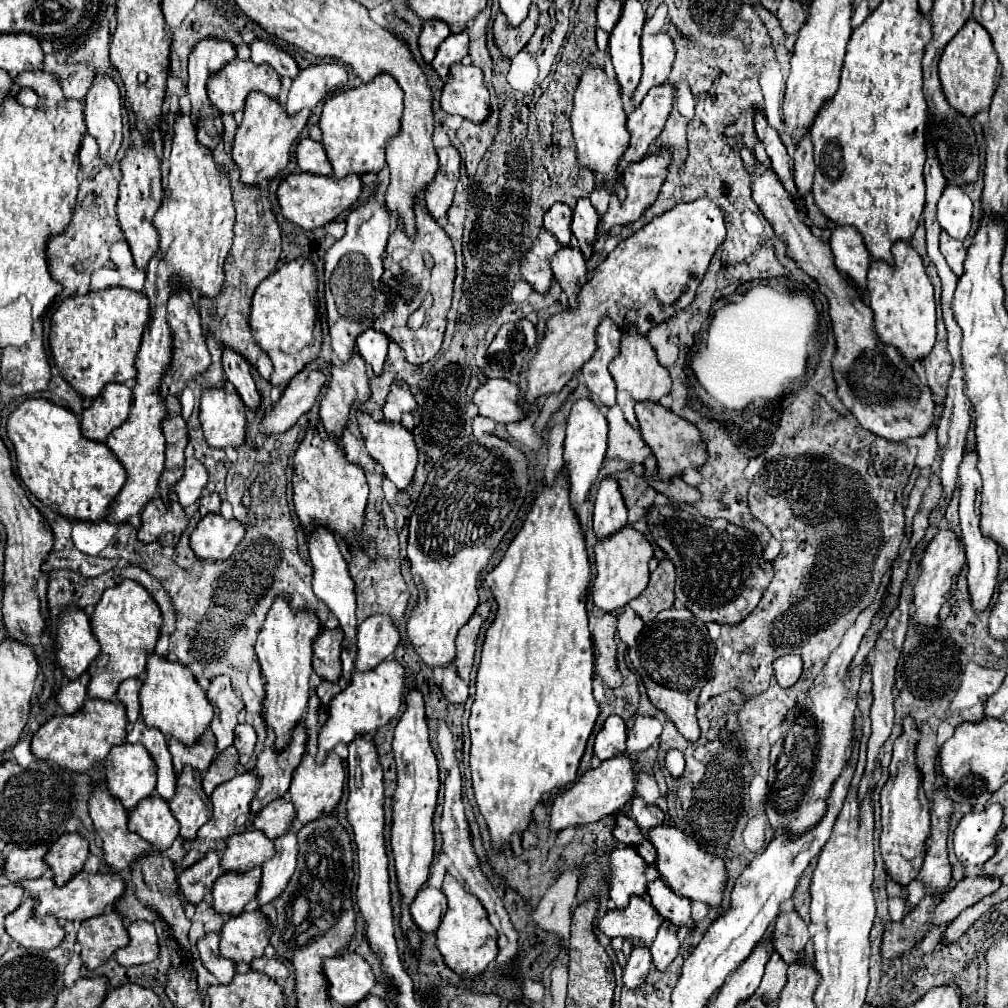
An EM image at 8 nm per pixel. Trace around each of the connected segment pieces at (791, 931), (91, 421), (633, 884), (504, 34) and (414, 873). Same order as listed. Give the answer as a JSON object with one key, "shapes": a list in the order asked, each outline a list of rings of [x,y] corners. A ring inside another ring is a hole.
{"shapes":[[[[795,910],[785,912],[775,920],[773,946],[787,964],[795,964],[805,954],[809,940],[811,936],[807,924],[801,920],[801,916]]],[[[107,384],[89,408],[83,410],[81,430],[89,440],[105,442],[111,430],[121,426],[131,410],[131,390],[125,384]]],[[[631,846],[611,850],[605,884],[609,886],[609,898],[617,904],[617,908],[625,908],[633,894],[645,894],[645,866],[647,862]]],[[[535,4],[531,6],[529,16],[525,18],[525,22],[519,28],[507,28],[505,16],[503,14],[495,16],[495,20],[493,20],[493,40],[495,40],[497,48],[501,50],[503,58],[511,60],[523,50],[523,46],[529,42],[529,38],[533,36],[535,28],[537,28],[537,18],[539,18],[539,12],[537,12]]],[[[409,690],[405,696],[405,712],[399,718],[395,726],[395,738],[393,738],[393,756],[397,766],[397,790],[393,794],[393,824],[391,824],[391,852],[395,860],[395,872],[399,882],[399,894],[401,894],[401,930],[403,936],[407,936],[409,930],[419,930],[409,914],[409,904],[417,896],[417,892],[423,888],[423,884],[429,878],[429,864],[433,860],[433,812],[437,802],[437,790],[439,790],[439,772],[437,772],[437,758],[429,746],[429,732],[425,722],[425,708],[423,708],[423,696],[419,690]]]]}

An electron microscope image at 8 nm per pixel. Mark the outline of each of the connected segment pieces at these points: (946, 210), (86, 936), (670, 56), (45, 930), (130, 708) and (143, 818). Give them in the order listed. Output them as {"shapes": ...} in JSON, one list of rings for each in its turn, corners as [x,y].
{"shapes":[[[[957,186],[945,188],[937,204],[941,228],[955,240],[965,240],[971,230],[971,198]]],[[[111,910],[81,922],[77,930],[77,942],[81,944],[79,956],[83,958],[85,968],[95,970],[107,958],[111,958],[117,948],[129,944],[123,916],[117,910]]],[[[643,34],[641,58],[643,58],[643,74],[637,92],[633,92],[631,96],[633,108],[641,104],[641,100],[653,86],[661,86],[667,82],[671,64],[675,60],[675,48],[669,34]]],[[[27,898],[13,914],[5,918],[7,934],[25,948],[51,950],[63,940],[65,932],[53,916],[33,916],[35,904],[37,900]]],[[[129,678],[125,682],[121,682],[119,690],[117,690],[117,700],[121,704],[125,704],[125,714],[127,714],[127,722],[129,726],[133,722],[139,720],[139,688],[141,688],[141,680],[139,678]]],[[[153,794],[129,812],[129,830],[153,844],[155,850],[167,850],[179,836],[177,818],[171,814],[167,800]]]]}

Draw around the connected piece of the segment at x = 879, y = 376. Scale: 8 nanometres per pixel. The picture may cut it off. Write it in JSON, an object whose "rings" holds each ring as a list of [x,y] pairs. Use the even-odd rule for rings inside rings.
{"rings":[[[755,112],[755,132],[759,140],[765,144],[767,156],[775,172],[767,166],[767,162],[757,160],[749,148],[741,146],[743,164],[751,176],[751,194],[753,194],[755,204],[763,212],[763,216],[773,226],[775,234],[785,240],[787,256],[795,260],[797,268],[801,268],[807,276],[811,276],[817,282],[819,290],[827,296],[831,326],[833,326],[833,334],[837,342],[837,352],[833,356],[833,372],[835,372],[837,394],[841,402],[851,410],[851,414],[859,420],[859,424],[865,430],[877,436],[883,436],[895,442],[923,436],[929,430],[933,416],[935,416],[935,402],[931,398],[927,384],[919,380],[915,370],[909,364],[905,364],[905,360],[895,348],[885,346],[875,338],[871,308],[861,300],[859,292],[847,282],[847,278],[835,268],[833,252],[829,244],[817,238],[811,232],[811,228],[805,224],[803,196],[797,194],[797,188],[793,182],[793,160],[787,154],[787,148],[783,146],[779,134],[769,126],[763,112]],[[789,192],[799,202],[799,210]]]}

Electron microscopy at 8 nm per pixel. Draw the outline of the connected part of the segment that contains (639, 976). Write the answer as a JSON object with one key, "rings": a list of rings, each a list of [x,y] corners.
{"rings":[[[635,942],[633,944],[633,950],[631,950],[631,956],[623,968],[623,982],[627,988],[637,988],[645,982],[645,976],[647,972],[651,970],[651,956],[649,956],[649,950],[645,944],[641,942]]]}

